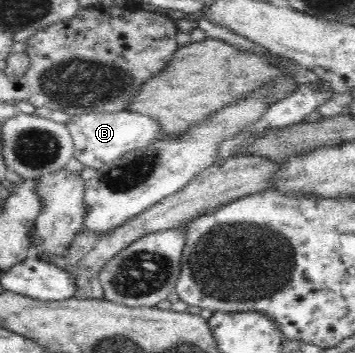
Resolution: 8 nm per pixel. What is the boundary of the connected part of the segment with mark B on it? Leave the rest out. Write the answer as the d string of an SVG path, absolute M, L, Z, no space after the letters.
M127 110L107 113L86 113L83 115L70 115L66 121L66 126L71 133L74 146L74 157L85 167L91 167L95 170L101 169L107 163L121 159L123 155L137 151L141 147L153 145L157 139L163 139L163 136L175 136L163 134L160 125L153 121L148 115Z

